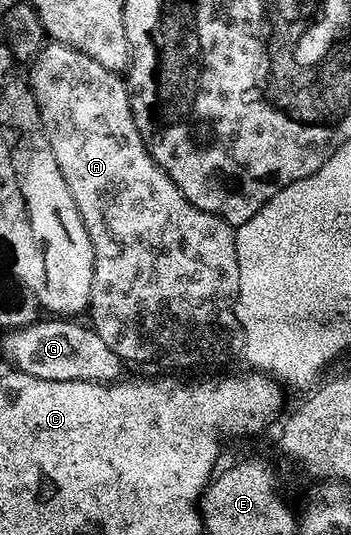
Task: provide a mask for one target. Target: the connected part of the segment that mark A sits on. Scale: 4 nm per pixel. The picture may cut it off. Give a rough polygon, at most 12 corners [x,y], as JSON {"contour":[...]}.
{"contour":[[27,80],[93,247],[93,331],[165,370],[240,357],[234,225],[151,158],[126,81]]}

